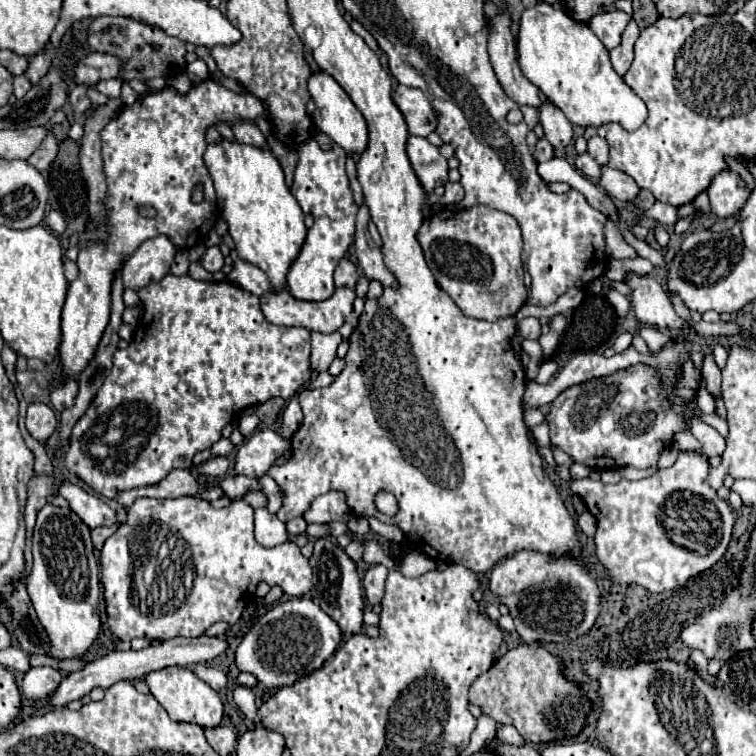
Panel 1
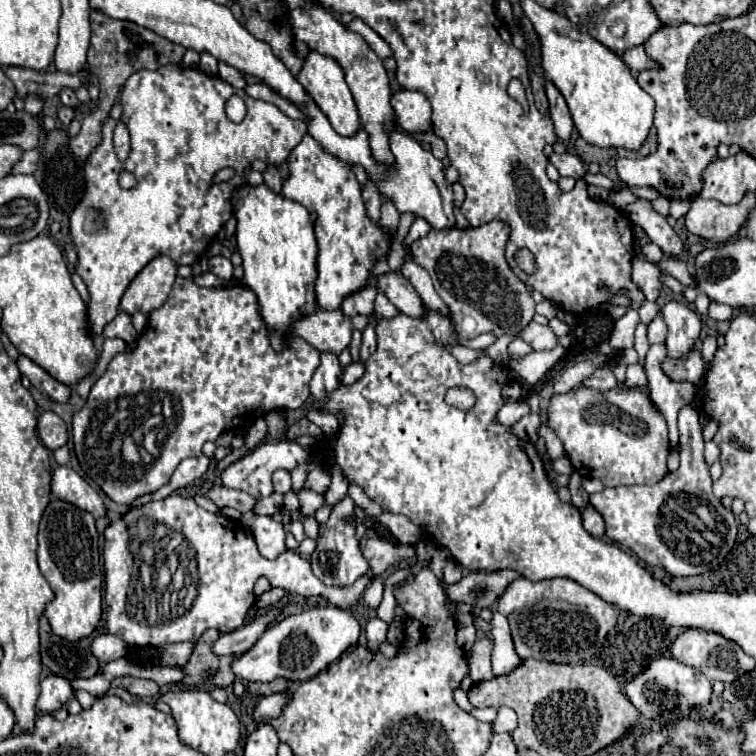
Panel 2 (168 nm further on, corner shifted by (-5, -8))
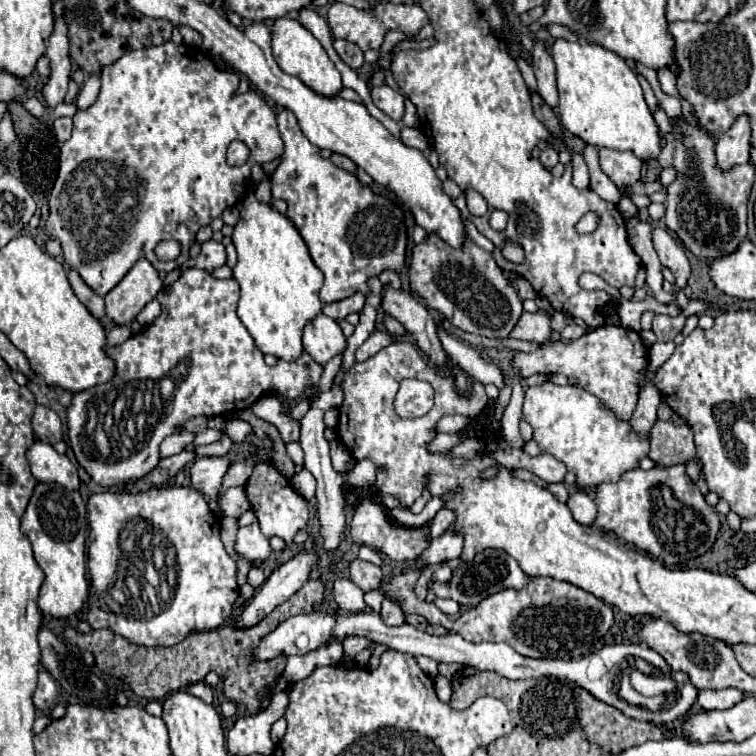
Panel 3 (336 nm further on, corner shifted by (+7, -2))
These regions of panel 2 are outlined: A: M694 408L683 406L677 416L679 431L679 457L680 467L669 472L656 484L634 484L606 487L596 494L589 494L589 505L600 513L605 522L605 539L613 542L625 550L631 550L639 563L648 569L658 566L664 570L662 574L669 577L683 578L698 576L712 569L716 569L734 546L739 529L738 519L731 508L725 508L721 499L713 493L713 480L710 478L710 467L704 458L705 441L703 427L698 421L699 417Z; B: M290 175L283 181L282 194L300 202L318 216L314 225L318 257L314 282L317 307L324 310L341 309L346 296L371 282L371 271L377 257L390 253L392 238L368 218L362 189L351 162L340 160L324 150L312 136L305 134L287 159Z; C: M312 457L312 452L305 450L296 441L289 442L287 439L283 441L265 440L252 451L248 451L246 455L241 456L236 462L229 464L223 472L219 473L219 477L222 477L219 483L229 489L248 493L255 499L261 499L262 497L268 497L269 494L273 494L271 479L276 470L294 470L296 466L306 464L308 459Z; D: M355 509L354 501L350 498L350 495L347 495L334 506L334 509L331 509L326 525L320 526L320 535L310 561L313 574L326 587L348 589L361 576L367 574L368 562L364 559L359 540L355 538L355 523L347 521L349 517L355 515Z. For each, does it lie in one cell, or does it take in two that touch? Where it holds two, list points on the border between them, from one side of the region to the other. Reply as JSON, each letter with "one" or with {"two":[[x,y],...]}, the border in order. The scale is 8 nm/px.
{"A":"one","B":"one","C":"one","D":"one"}

